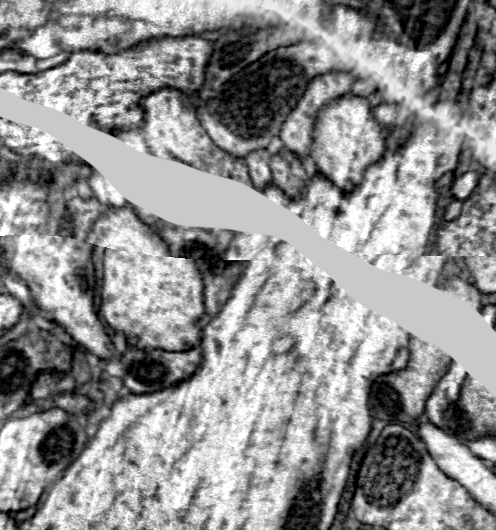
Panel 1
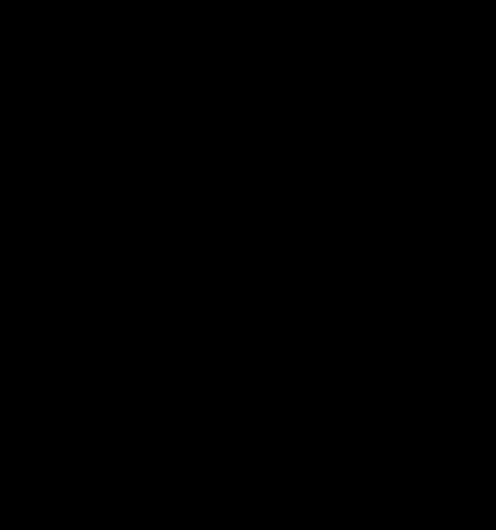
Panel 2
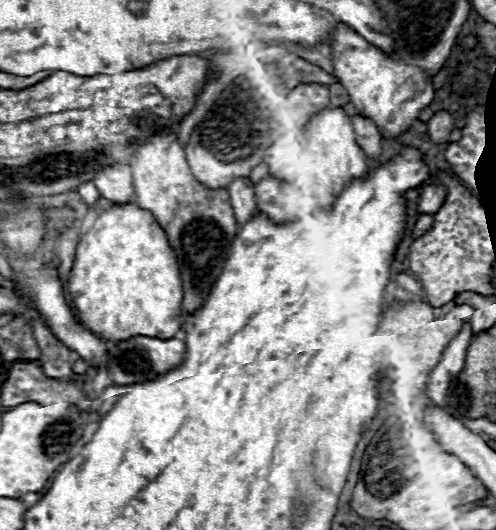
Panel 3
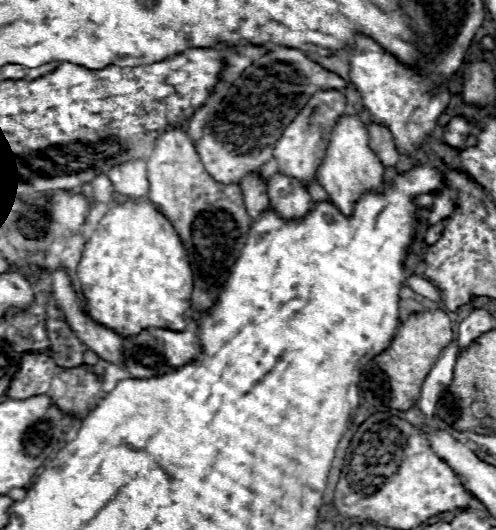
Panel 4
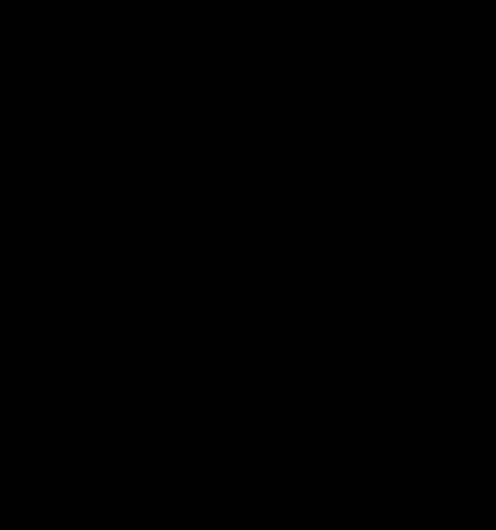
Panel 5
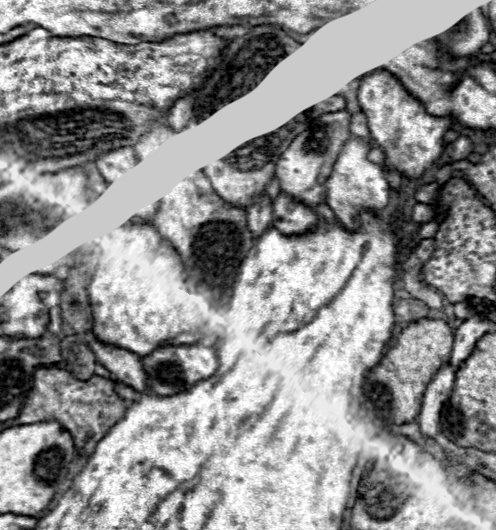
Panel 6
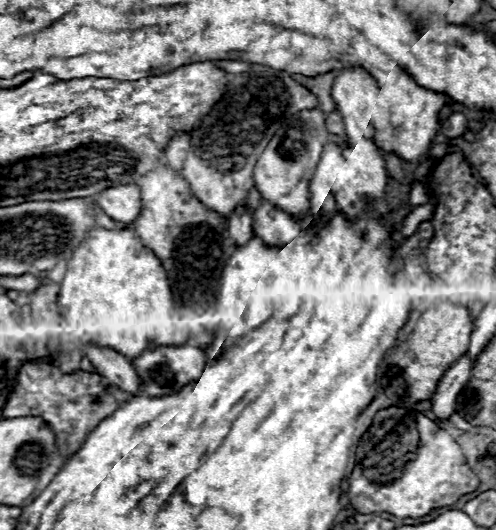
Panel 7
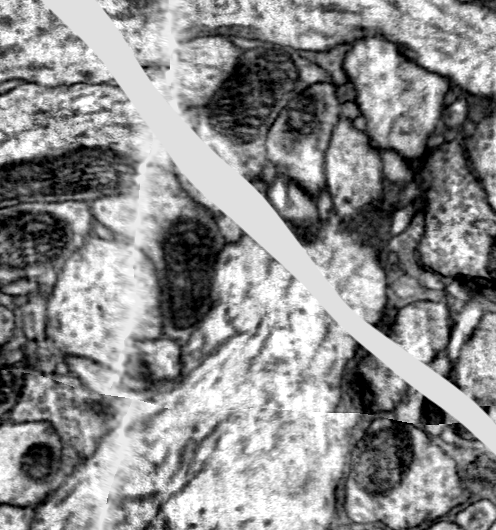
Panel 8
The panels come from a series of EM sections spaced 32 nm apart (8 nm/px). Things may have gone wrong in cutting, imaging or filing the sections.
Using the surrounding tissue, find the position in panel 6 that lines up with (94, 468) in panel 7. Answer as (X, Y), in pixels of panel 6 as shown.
(110, 475)

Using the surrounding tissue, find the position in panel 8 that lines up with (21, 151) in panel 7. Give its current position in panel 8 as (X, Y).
(13, 155)

